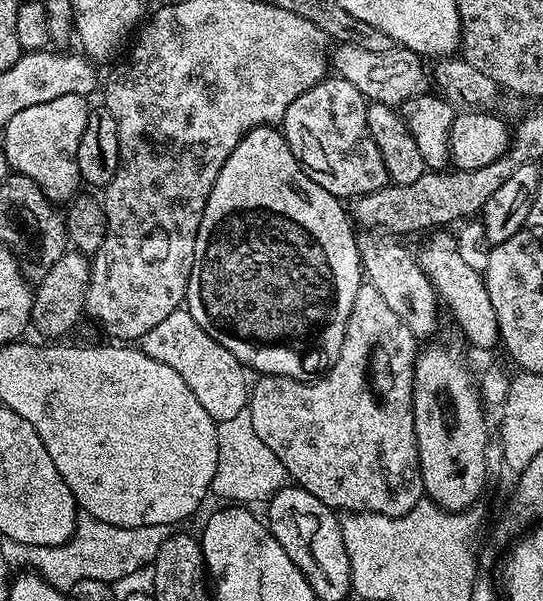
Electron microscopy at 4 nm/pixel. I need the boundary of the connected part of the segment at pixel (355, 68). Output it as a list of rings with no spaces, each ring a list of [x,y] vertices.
[[[339,43],[334,46],[329,57],[329,65],[338,76],[343,77],[368,102],[379,101],[383,105],[392,107],[402,106],[403,102],[428,92],[429,69],[425,66],[424,58],[414,53],[412,49],[396,47],[391,51],[374,52],[367,51],[363,47]]]

